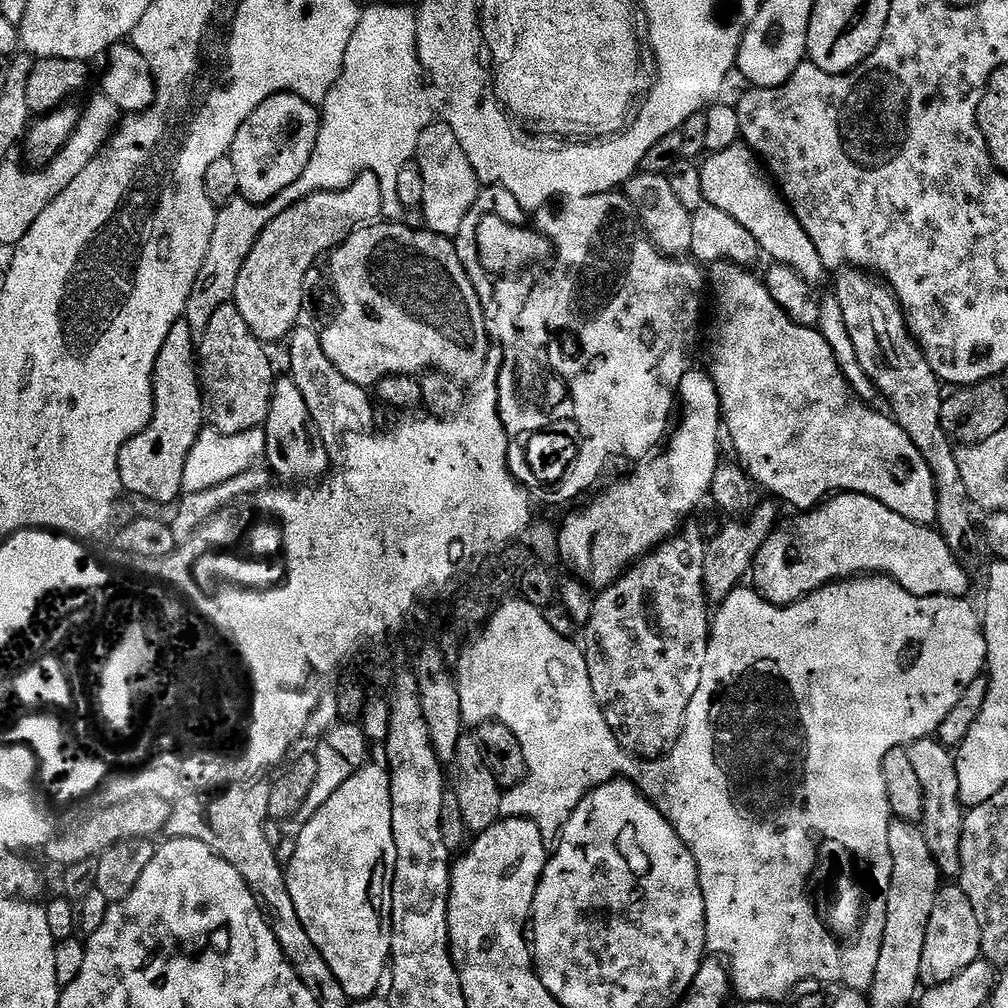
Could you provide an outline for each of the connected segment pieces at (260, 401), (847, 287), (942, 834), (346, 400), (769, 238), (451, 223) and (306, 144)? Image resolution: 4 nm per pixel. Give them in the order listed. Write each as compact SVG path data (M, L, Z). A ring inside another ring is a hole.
M229 302L214 310L214 318L210 318L206 334L198 344L198 367L207 427L229 436L263 425L272 401L274 373L264 353L264 344L246 326L235 303Z
M858 268L837 271L835 276L834 299L842 310L858 366L862 366L873 389L888 399L892 419L906 430L906 434L910 434L910 442L918 454L926 458L926 466L930 466L930 474L934 474L938 498L935 527L957 560L968 562L972 552L982 548L982 532L977 521L976 524L972 521L974 508L958 471L957 449L940 425L940 411L944 405L944 396L940 392L942 382L909 332L904 309L887 284Z
M939 739L916 740L907 745L908 767L924 796L924 811L918 827L924 833L926 846L930 846L934 862L945 877L959 877L960 843L964 829L965 809L960 803L960 783L956 769L956 756Z
M297 327L288 342L290 354L290 372L288 375L298 386L306 408L310 412L312 425L320 436L325 447L332 450L338 440L348 434L360 436L367 433L373 426L374 405L371 395L367 389L360 388L356 383L350 383L348 379L337 370L326 358L322 350L320 335L316 330Z
M738 142L726 150L711 153L703 163L699 165L699 169L705 205L722 210L722 214L734 218L738 226L750 230L765 257L773 256L771 259L775 263L793 268L806 283L819 286L826 275L822 258L814 242L784 201L783 195L777 191L773 181L765 175L761 165L754 159L752 149Z
M433 122L418 138L418 150L414 163L420 171L420 185L422 186L422 213L427 231L437 232L440 236L455 238L466 214L480 197L482 185L474 174L466 152L458 142L454 130L443 122Z
M276 92L238 130L230 157L234 164L237 190L252 204L267 204L286 186L298 182L318 142L321 109L293 92Z

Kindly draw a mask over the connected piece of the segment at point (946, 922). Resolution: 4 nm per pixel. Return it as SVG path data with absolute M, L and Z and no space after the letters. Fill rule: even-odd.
M958 886L941 887L934 902L934 910L930 914L930 922L926 926L926 938L922 946L922 966L920 967L920 982L925 989L938 986L942 982L950 982L966 966L981 959L980 927L978 918L974 918L974 908L970 900Z

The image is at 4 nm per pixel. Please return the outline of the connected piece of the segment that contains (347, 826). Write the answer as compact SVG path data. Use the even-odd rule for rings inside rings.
M371 762L363 768L357 768L352 776L346 778L346 782L330 795L330 800L326 802L309 821L306 822L300 836L296 837L297 850L294 858L290 859L286 865L286 875L288 878L288 889L290 898L294 898L294 910L298 910L298 918L302 926L306 926L306 934L310 934L310 942L318 946L322 958L326 958L326 966L334 970L334 978L342 982L342 990L346 990L349 1001L365 1000L368 996L375 996L378 990L378 981L381 979L381 971L384 966L390 963L390 932L386 927L386 916L380 911L386 908L386 885L390 880L390 866L396 863L396 847L394 846L394 830L392 829L392 777L388 774L388 769L376 766Z

